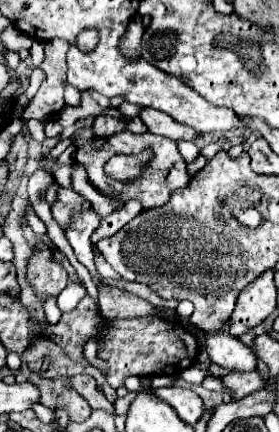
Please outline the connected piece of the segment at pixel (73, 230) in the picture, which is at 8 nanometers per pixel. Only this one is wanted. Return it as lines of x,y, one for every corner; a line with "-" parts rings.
90,207
90,209
82,211
82,213
74,213
74,215
72,215
72,221
70,221
68,229
66,229
66,239
68,239
68,243
72,245
78,261
90,269
90,275
92,275
94,283
98,283
98,285
100,285
102,281
98,279
98,271
96,271
96,267
94,267
94,261
92,261
94,253
92,253
90,235
98,229
100,221
102,221
102,217

